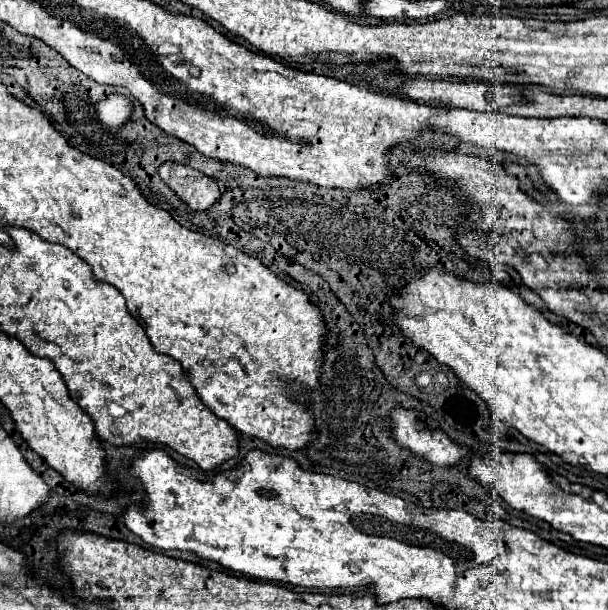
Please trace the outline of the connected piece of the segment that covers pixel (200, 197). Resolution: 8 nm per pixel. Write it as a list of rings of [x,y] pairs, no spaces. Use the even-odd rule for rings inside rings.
[[[166,162],[158,168],[158,174],[164,184],[174,190],[174,194],[196,212],[208,210],[220,198],[218,184],[210,176],[190,166]]]

